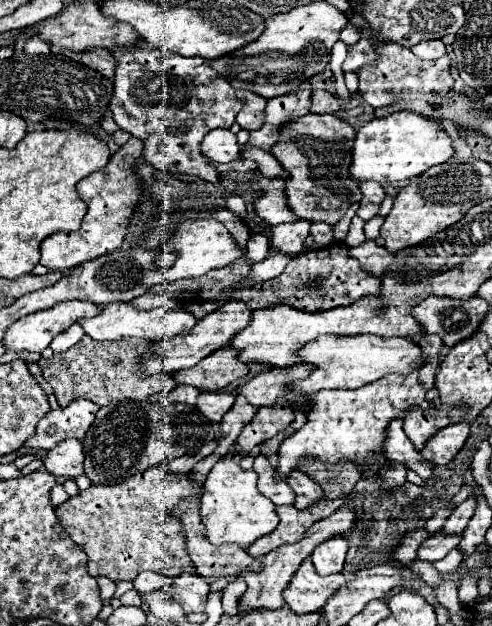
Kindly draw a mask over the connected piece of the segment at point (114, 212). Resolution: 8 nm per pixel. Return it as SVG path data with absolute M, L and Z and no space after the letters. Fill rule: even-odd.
M131 137L107 163L105 169L91 173L77 183L79 197L87 203L89 211L83 217L81 229L75 233L53 233L41 243L41 265L49 269L73 269L85 261L97 259L105 253L113 253L121 247L135 207L141 203L143 183L135 173L137 157L141 155L141 141Z

